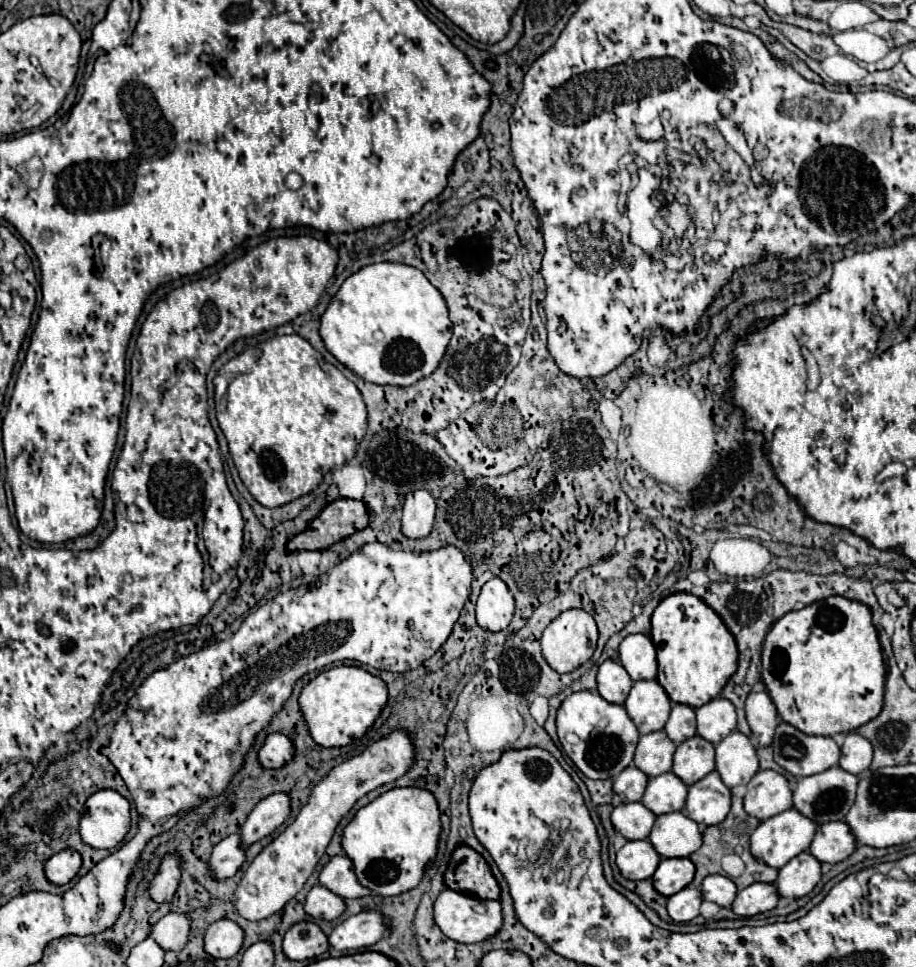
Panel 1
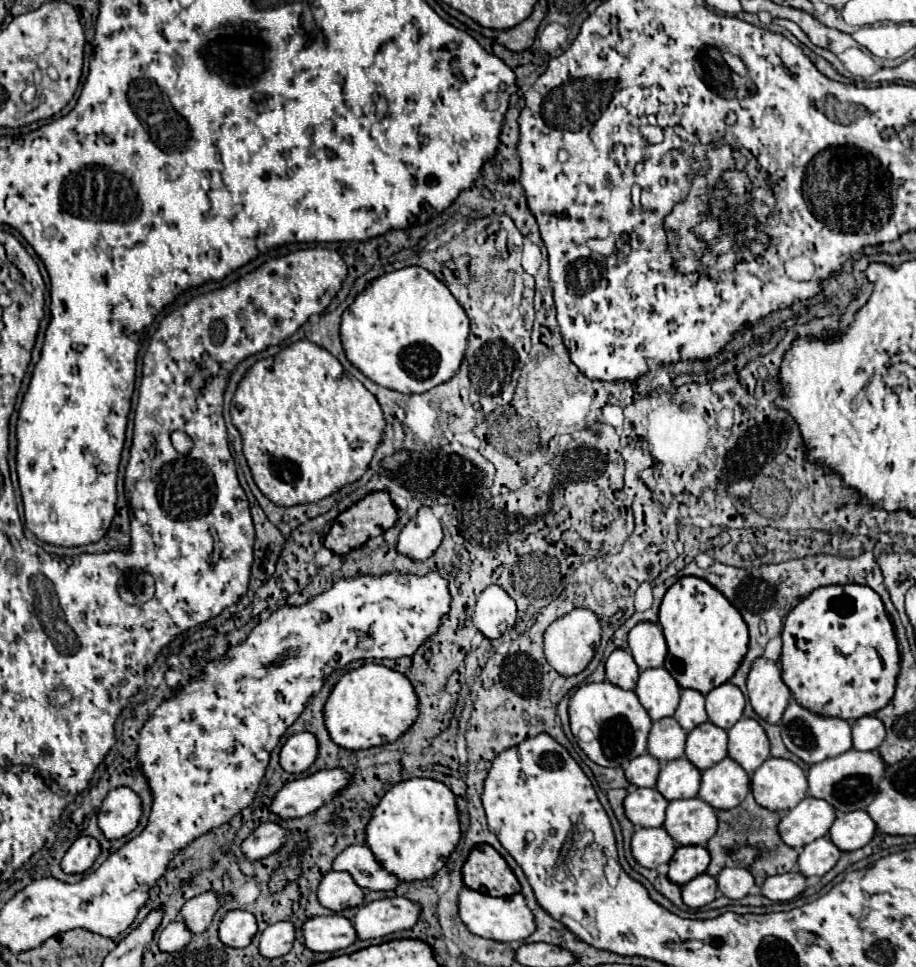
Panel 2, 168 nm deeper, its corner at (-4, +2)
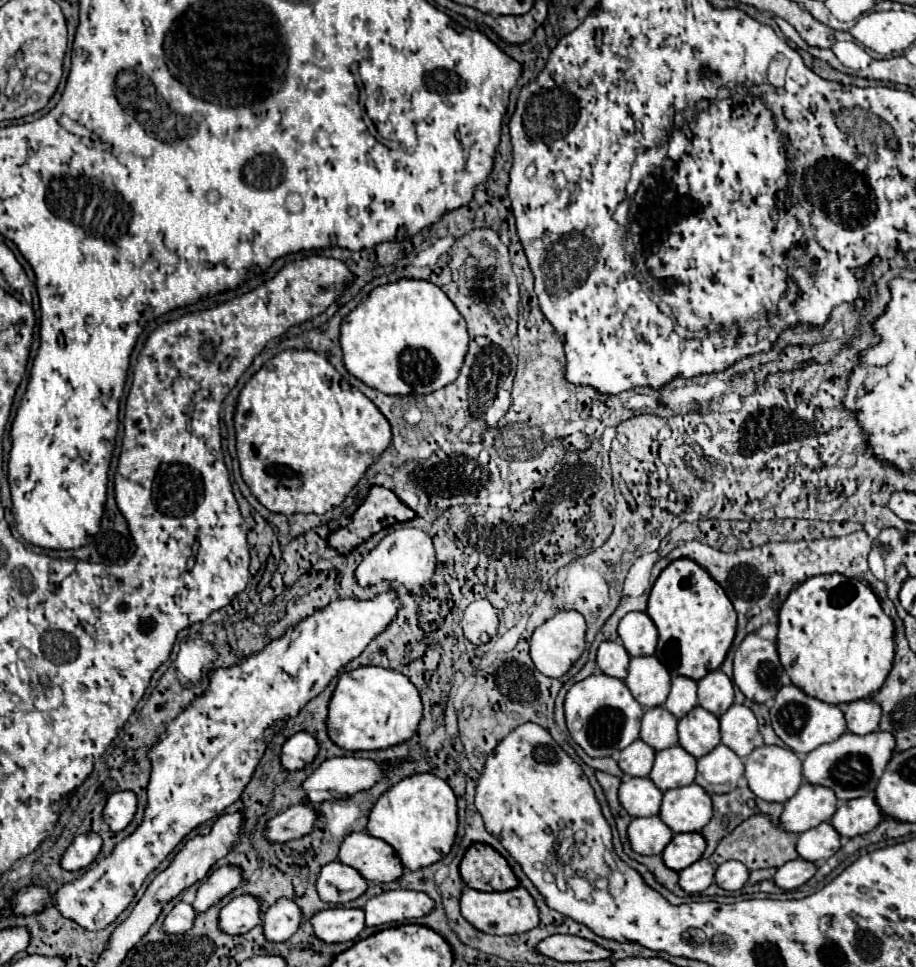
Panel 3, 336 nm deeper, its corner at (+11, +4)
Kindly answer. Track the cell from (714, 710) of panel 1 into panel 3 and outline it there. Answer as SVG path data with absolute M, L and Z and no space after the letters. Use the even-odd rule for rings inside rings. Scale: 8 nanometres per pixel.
M722 670L708 672L698 682L698 702L706 710L712 710L716 716L722 716L734 702L732 680Z

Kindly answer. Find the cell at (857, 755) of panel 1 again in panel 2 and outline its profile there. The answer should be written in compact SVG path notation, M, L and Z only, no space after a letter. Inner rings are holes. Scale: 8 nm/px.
M863 716L853 722L853 750L873 752L885 738L885 728L875 716Z

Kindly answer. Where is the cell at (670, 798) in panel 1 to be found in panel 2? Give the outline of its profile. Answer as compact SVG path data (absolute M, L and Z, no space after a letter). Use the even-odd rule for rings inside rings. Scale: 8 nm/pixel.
M683 756L679 760L665 762L661 766L657 778L657 790L665 800L681 800L681 798L695 798L701 782L701 772Z

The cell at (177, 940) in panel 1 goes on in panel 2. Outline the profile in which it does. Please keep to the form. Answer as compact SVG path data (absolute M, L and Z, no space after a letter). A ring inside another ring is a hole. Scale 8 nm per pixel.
M205 892L185 902L185 906L179 912L179 920L187 926L191 934L201 934L211 924L217 908L219 908L219 896L215 892Z

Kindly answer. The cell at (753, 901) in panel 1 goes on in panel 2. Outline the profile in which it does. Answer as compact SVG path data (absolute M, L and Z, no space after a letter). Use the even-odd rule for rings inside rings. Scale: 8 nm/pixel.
M797 870L779 876L769 876L761 886L761 894L771 902L787 902L805 890L805 882L807 880L799 876Z

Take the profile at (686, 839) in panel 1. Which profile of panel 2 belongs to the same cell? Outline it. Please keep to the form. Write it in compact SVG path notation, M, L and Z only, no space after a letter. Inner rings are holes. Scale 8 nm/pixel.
M699 798L673 800L667 806L663 828L679 846L705 846L717 832L717 816Z

